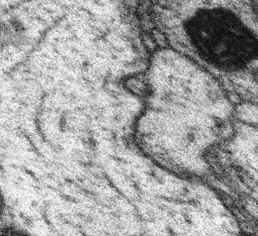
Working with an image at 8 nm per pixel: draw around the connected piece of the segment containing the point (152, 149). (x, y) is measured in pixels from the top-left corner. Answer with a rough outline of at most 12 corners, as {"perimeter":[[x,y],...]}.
{"perimeter":[[158,47],[139,148],[238,198],[207,154],[233,136],[219,80]]}

